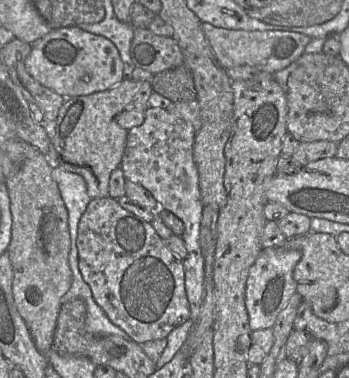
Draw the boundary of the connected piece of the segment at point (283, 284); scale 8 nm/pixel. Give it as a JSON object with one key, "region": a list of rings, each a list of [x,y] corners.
{"region":[[[276,246],[263,249],[251,266],[246,282],[245,306],[252,331],[273,328],[278,314],[296,292],[293,271],[301,257],[298,249]]]}

